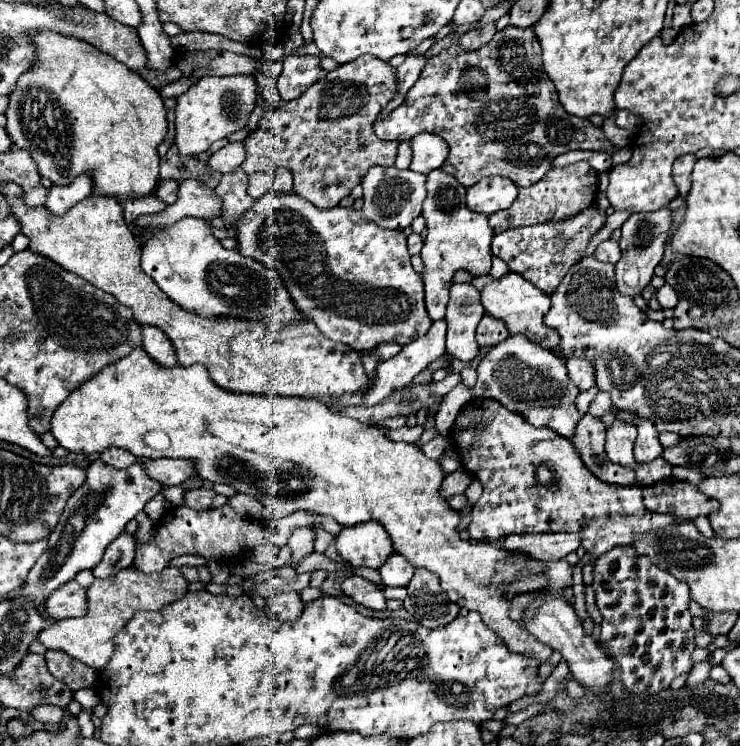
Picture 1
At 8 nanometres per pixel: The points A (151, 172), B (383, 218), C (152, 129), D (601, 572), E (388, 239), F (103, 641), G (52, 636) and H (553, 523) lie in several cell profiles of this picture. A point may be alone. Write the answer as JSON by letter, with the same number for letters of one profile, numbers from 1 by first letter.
{"A":1,"B":2,"C":1,"D":3,"E":4,"F":5,"G":5,"H":6}

